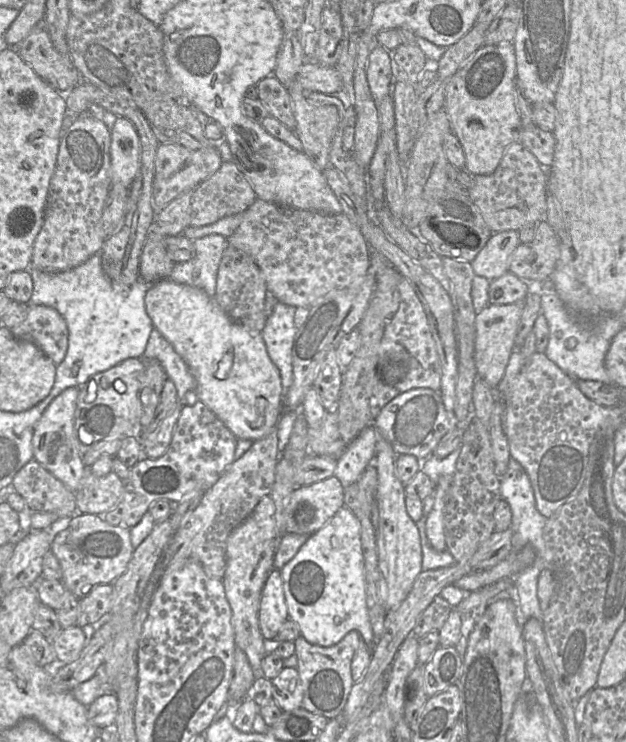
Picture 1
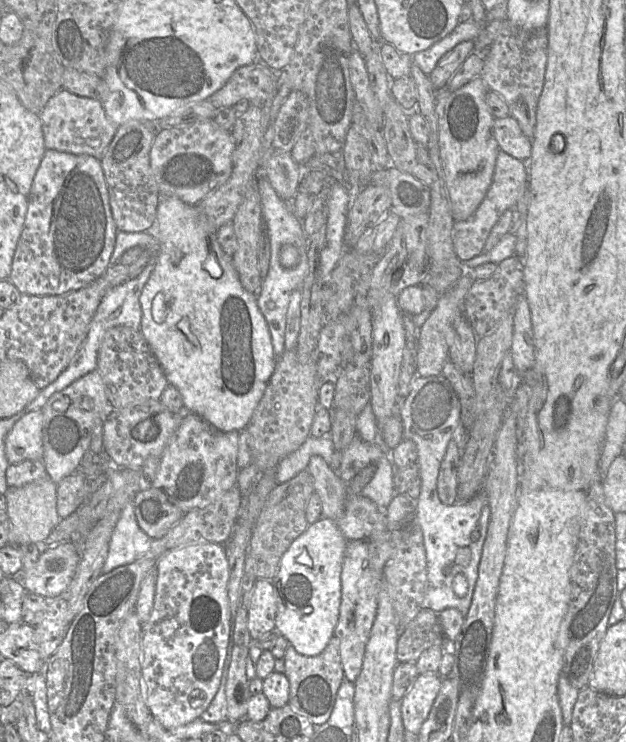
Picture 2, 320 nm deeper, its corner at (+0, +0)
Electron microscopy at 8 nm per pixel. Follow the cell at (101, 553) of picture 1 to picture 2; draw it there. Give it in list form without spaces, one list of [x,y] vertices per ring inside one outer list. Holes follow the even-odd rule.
[[[71,541],[60,543],[57,546],[49,546],[40,553],[34,568],[18,574],[18,580],[29,593],[40,595],[45,599],[58,598],[68,590],[79,562],[79,550]]]

